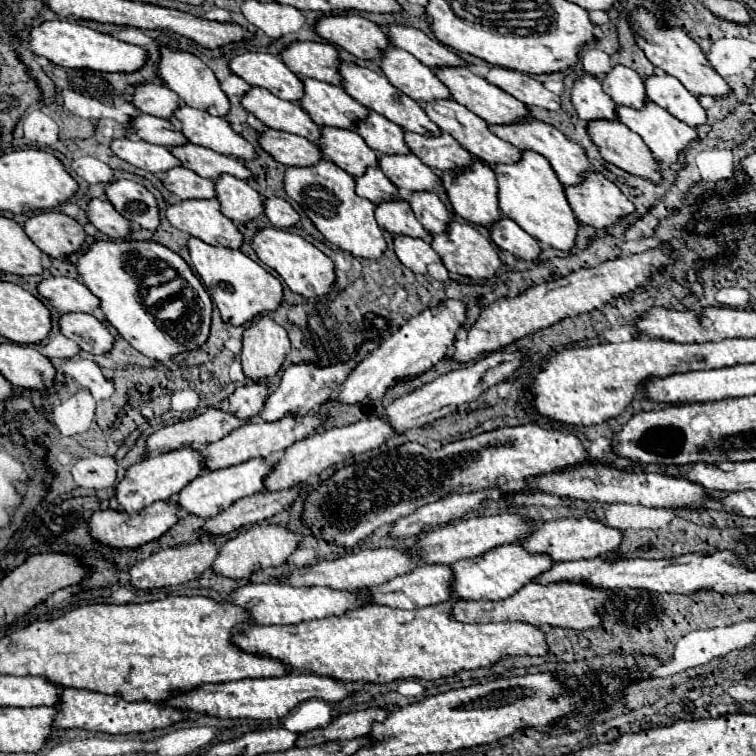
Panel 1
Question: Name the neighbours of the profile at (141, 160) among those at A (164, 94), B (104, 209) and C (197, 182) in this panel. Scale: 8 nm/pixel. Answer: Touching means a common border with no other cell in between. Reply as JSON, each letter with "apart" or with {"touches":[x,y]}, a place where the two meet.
{"A":"apart","B":"apart","C":{"touches":[169,169]}}

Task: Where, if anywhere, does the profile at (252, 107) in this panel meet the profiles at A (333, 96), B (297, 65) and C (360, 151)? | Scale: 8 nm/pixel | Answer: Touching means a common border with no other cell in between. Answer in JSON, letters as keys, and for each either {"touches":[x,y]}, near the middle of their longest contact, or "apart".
{"A":{"touches":[308,115]},"B":"apart","C":{"touches":[320,134]}}

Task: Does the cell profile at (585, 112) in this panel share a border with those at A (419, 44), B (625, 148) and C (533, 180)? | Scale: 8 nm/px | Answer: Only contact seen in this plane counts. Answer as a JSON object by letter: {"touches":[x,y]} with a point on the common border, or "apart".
{"A":"apart","B":{"touches":[600,119]},"C":"apart"}

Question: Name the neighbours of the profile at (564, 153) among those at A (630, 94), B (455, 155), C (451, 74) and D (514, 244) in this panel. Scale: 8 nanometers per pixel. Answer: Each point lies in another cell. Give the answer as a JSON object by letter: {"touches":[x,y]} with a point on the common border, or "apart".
{"A":"apart","B":"apart","C":{"touches":[509,123]},"D":"apart"}

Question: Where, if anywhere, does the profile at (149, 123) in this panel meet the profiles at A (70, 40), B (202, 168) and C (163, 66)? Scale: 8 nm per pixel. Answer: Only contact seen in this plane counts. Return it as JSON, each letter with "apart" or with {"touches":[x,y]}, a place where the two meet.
{"A":"apart","B":{"touches":[178,145]},"C":"apart"}

